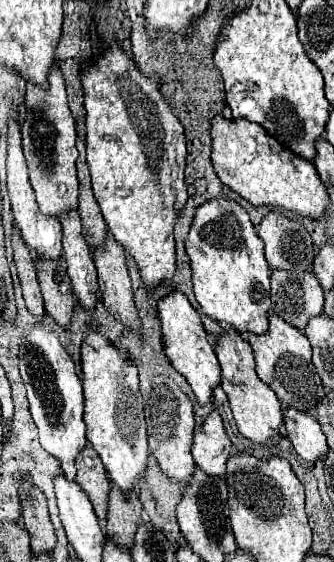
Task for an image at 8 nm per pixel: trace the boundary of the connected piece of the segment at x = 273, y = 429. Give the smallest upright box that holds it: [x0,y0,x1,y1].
[214,331,282,443]

